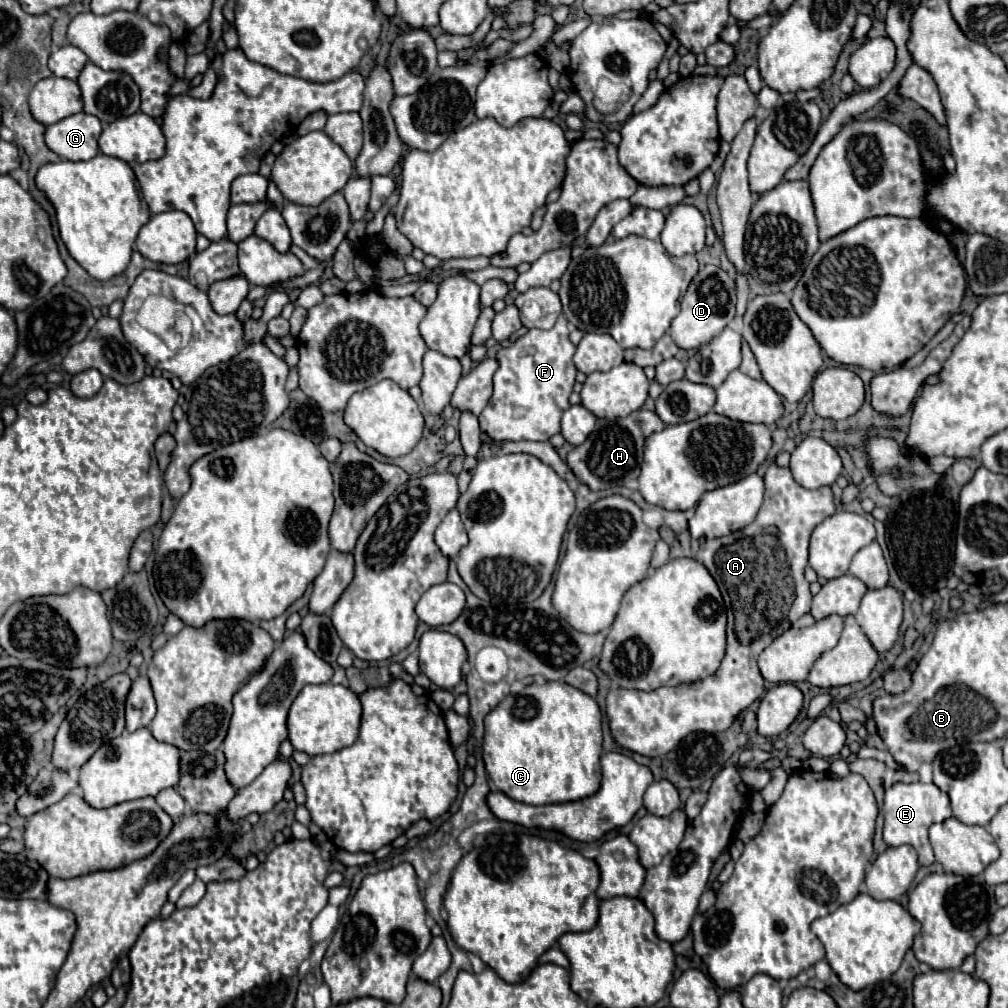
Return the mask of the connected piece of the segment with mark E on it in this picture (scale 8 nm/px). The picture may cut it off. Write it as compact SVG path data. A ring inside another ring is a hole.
M893 784L889 790L885 790L885 802L883 802L883 840L887 846L901 846L911 844L919 854L919 866L933 864L933 850L927 838L927 830L935 822L943 822L951 818L951 804L949 796L941 792L935 784Z

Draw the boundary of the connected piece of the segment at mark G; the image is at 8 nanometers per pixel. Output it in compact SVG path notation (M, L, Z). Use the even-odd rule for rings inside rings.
M79 112L47 126L45 144L65 160L91 160L99 152L99 136L99 118Z

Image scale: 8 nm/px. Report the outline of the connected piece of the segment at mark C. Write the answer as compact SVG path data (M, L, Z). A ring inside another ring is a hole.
M565 682L531 684L485 716L483 760L495 786L525 804L581 800L601 784L601 712L597 702Z

